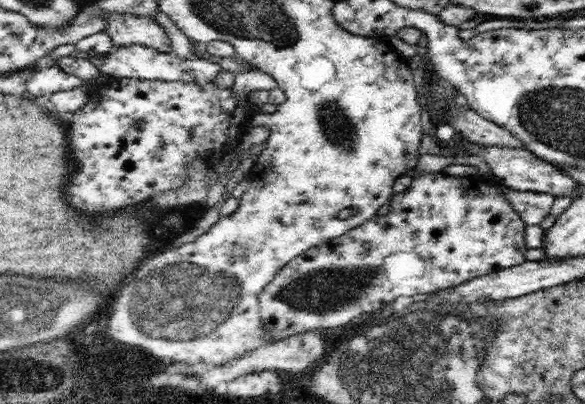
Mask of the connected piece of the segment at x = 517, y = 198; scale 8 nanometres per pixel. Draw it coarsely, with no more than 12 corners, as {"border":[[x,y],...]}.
{"border":[[514,190],[510,202],[528,226],[549,217],[555,198]]}

